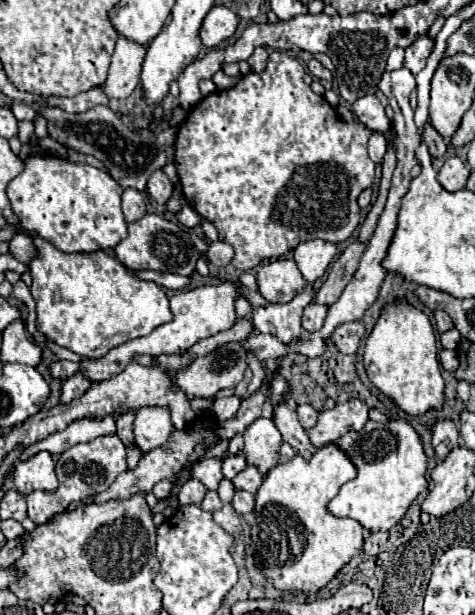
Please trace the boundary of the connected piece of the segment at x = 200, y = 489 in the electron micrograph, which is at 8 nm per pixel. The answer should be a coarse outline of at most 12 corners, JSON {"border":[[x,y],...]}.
{"border":[[189,478],[181,486],[179,504],[201,504],[207,488]]}

